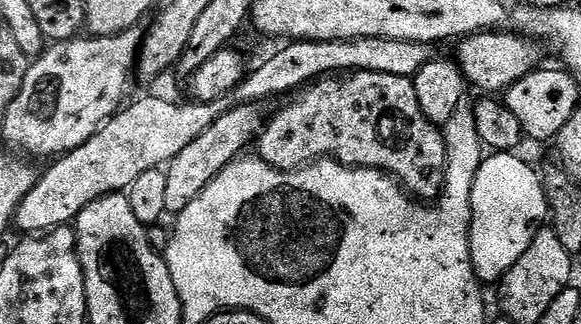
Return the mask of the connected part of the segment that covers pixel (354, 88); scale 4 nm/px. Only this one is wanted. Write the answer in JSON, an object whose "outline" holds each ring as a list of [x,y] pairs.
{"outline":[[[351,72],[349,75],[331,75],[297,90],[286,103],[287,105],[275,117],[271,116],[267,120],[262,133],[256,140],[257,156],[261,157],[263,161],[267,161],[272,167],[289,171],[323,159],[333,159],[339,161],[341,165],[353,165],[356,169],[380,169],[384,173],[389,173],[407,193],[426,203],[433,202],[441,194],[442,184],[446,181],[446,138],[443,130],[431,123],[428,115],[424,115],[424,111],[420,111],[420,99],[416,99],[416,87],[411,78],[384,75],[383,73]]]}

